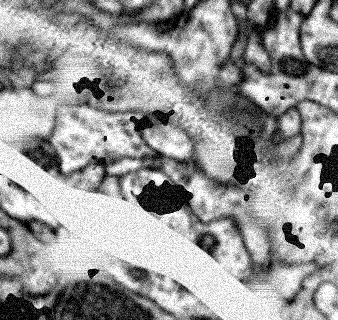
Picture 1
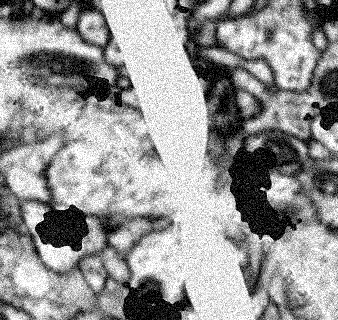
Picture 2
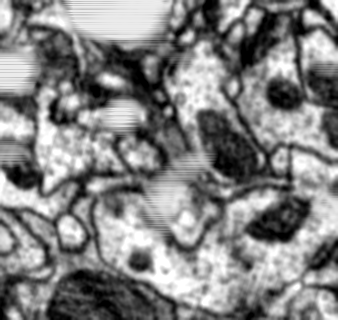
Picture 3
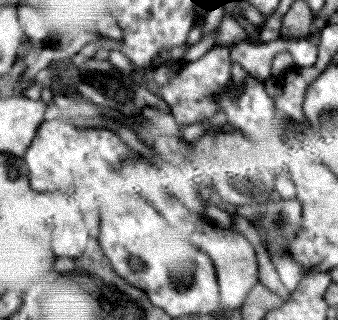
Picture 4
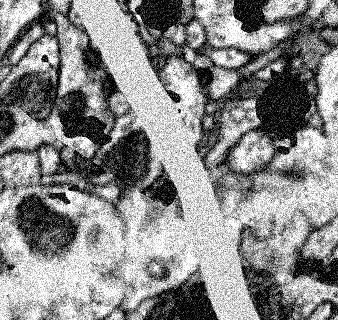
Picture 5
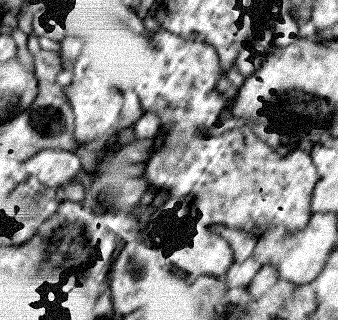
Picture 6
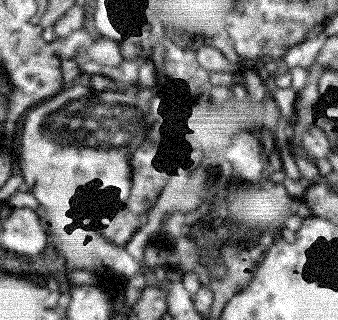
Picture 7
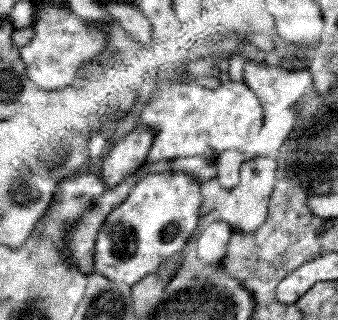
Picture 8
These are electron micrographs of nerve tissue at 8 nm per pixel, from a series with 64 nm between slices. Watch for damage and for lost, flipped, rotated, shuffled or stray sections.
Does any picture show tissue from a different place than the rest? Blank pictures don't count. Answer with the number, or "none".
7

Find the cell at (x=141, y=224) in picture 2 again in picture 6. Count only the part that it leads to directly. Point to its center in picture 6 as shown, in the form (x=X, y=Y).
(x=242, y=243)

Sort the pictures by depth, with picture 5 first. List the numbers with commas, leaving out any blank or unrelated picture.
5, 3, 1, 4, 8, 2, 6

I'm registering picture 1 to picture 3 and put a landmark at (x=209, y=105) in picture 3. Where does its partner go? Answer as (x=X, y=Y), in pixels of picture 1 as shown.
(x=217, y=69)

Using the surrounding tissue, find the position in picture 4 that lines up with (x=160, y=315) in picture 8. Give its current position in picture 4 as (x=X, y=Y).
(x=125, y=312)

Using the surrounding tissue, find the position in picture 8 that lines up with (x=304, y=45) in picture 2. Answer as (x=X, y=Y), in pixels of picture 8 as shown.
(x=30, y=44)

